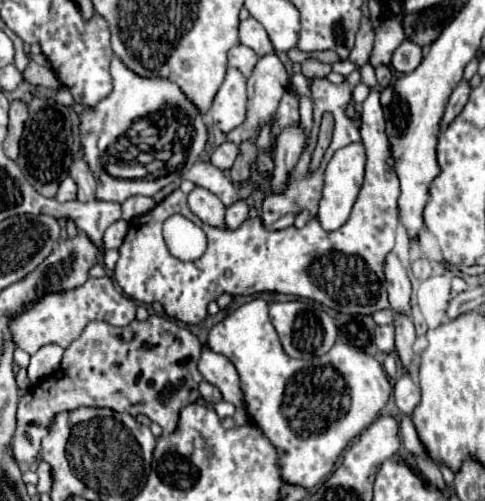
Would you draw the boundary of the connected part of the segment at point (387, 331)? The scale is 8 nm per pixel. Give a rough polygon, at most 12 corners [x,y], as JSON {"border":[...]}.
{"border":[[377,326],[375,344],[385,354],[395,352],[393,326]]}

